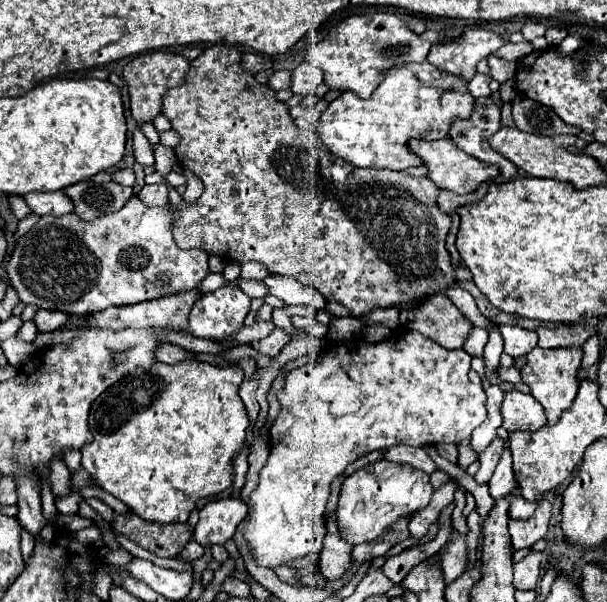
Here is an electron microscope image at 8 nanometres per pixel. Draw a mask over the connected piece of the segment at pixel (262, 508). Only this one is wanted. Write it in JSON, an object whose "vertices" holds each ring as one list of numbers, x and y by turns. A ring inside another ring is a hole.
{"vertices":[[407,330,403,332,401,336,393,336,393,338,387,338,383,342,377,342,377,344,369,344,361,338,355,338,355,340,347,340,347,342,341,342,337,346,333,346,323,358,319,358,317,362,311,362,307,366,301,366,301,368,295,368,287,374,285,378,285,386,279,390,277,394,277,400,281,404,281,412,275,420,275,424,269,428,269,434,271,434,271,454,265,462,265,466,261,468,259,472,259,484,257,488,251,492,249,500,247,500,247,508,249,508,249,514,247,514,247,520,245,520,245,530,243,530,243,540,249,548,249,554,251,558,263,566,263,568,277,568,277,566,283,566,283,564,289,564,293,560,299,560,299,558,305,558,305,556,313,556,317,554,321,548,323,548,323,538,325,538,325,504,327,504,327,498,329,498,329,484,353,462,357,460,359,456,365,456,373,450,383,450,383,448,389,448,393,444,405,444,405,446,423,446,423,444,439,444,439,442,453,442,453,444,461,444,463,440,469,440,471,438,471,432,483,424,483,420,487,418,487,408,485,408,485,396,483,396,483,388,481,384,473,384,469,378,467,378,467,372,471,368,471,356,465,352,465,350,447,350,443,346,439,346,437,342,425,338,425,336,419,336,419,332,413,332,413,330]]}

